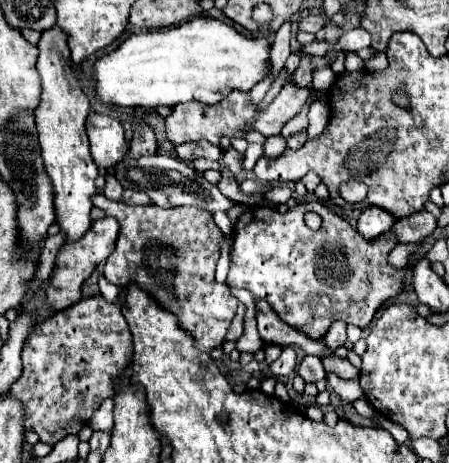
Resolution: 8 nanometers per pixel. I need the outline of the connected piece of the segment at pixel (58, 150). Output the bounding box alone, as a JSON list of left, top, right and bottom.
[36,25,98,241]

